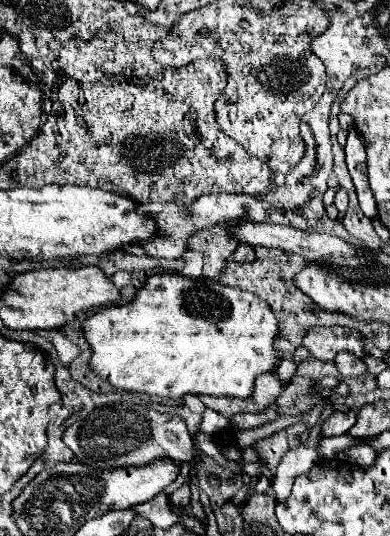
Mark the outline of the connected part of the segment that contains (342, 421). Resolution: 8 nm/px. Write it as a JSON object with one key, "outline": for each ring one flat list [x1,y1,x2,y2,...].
{"outline":[[348,410,348,412,332,412,332,416,328,420,324,420,322,424,322,436,342,436,346,434,352,426,356,424,356,412]]}

